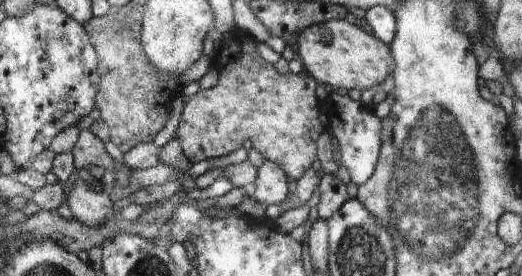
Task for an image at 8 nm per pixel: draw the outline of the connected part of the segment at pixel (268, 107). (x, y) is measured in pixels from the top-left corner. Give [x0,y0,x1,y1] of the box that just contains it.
[177,28,326,181]

